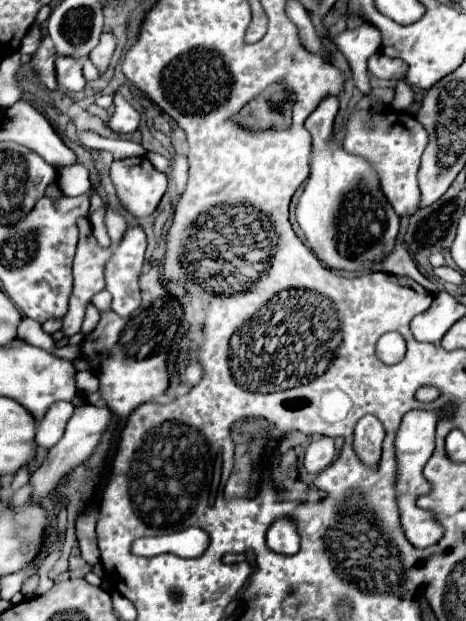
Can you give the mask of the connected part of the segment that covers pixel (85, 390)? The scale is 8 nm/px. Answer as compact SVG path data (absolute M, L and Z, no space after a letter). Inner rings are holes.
M76 372L76 388L82 398L88 398L98 390L98 378L90 372Z

